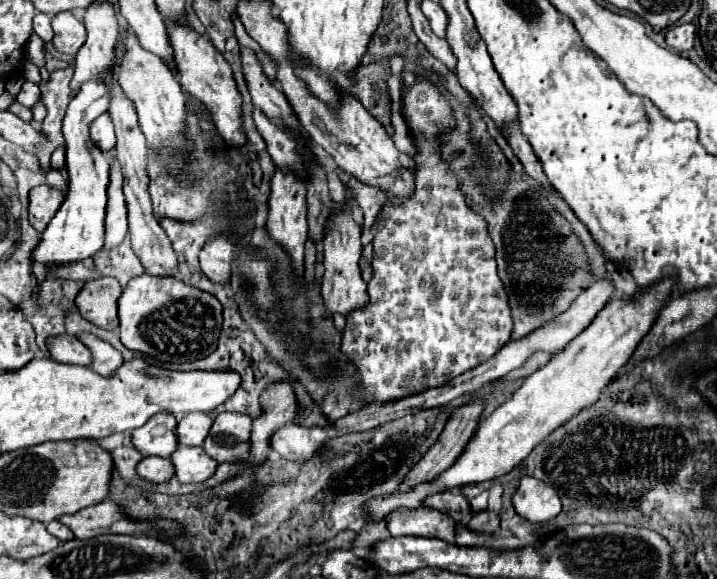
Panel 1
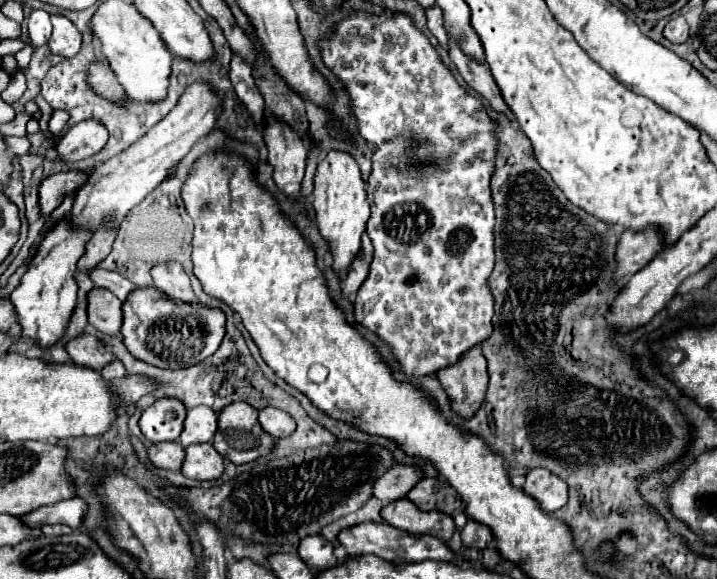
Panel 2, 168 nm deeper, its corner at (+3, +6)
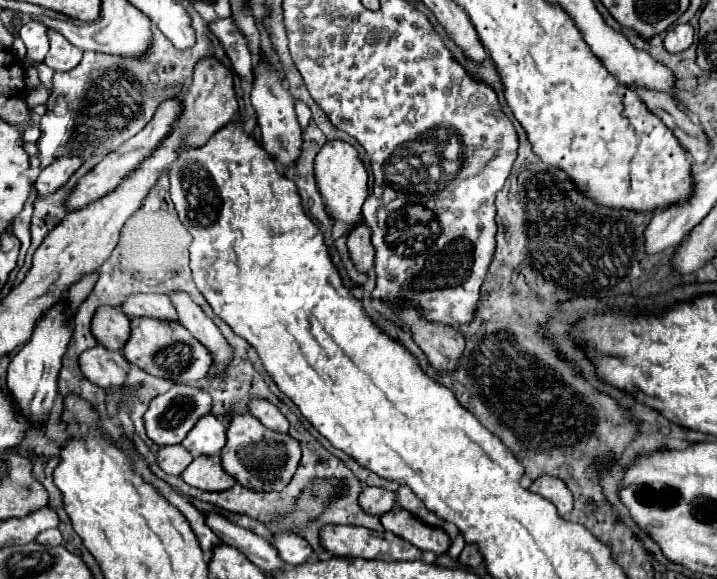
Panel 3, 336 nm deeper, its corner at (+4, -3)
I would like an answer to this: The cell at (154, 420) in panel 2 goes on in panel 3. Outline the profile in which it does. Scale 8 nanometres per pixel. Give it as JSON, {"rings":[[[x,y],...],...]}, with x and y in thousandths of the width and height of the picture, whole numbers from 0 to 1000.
{"rings":[[[243,665],[237,675],[215,686],[206,710],[201,713],[204,751],[223,772],[254,765],[254,758],[273,734],[273,727],[293,710],[293,693],[293,682],[271,665]]]}

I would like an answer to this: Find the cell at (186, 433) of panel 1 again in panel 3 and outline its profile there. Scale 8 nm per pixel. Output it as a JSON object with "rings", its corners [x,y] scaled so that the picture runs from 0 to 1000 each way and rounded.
{"rings":[[[285,717],[259,751],[254,769],[271,786],[301,786],[315,765],[315,734],[310,734],[298,717]]]}

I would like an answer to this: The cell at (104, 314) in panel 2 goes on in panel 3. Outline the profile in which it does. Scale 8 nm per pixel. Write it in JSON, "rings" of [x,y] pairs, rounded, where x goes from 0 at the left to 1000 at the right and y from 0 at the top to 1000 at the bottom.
{"rings":[[[139,530],[128,551],[128,579],[153,606],[167,606],[181,579],[181,551],[162,530]]]}

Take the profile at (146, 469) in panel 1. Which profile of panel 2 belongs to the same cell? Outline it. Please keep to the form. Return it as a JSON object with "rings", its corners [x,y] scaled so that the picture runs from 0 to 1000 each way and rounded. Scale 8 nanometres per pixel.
{"rings":[[[222,763],[208,774],[208,794],[227,812],[250,812],[258,794],[258,774],[250,763]]]}

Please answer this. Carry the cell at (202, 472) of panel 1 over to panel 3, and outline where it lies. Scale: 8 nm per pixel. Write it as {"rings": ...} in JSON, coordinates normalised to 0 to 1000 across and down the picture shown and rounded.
{"rings":[[[304,786],[273,789],[251,824],[265,841],[273,841],[282,848],[315,848],[329,834],[329,827],[324,827],[324,820],[318,820],[310,810]]]}

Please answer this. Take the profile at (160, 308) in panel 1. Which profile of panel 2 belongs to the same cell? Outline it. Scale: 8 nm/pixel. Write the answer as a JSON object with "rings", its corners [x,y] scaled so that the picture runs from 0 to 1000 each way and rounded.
{"rings":[[[191,497],[172,522],[172,594],[177,604],[219,636],[252,639],[297,615],[314,580],[314,542],[280,525],[241,522],[216,497]]]}

